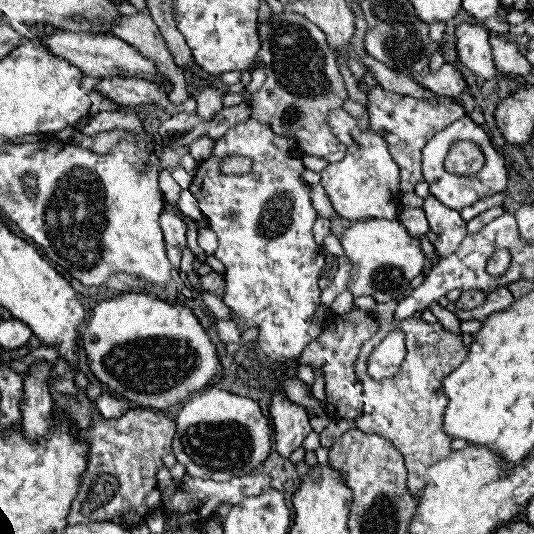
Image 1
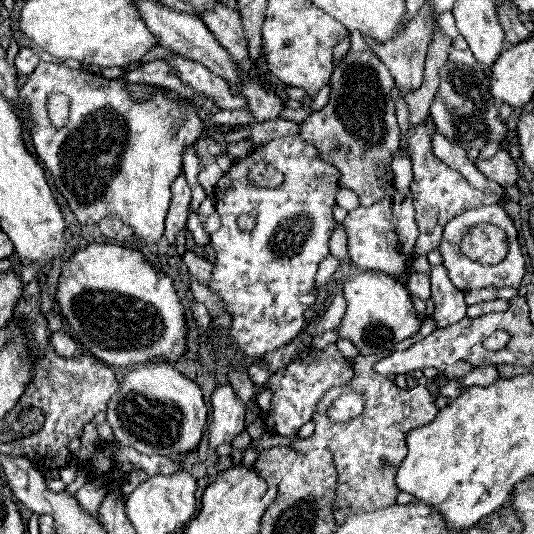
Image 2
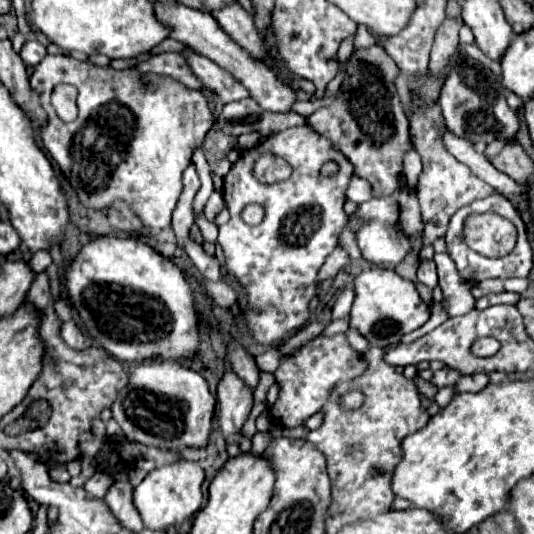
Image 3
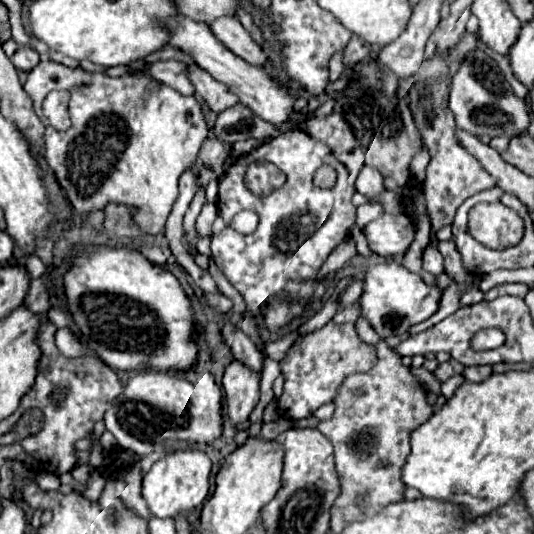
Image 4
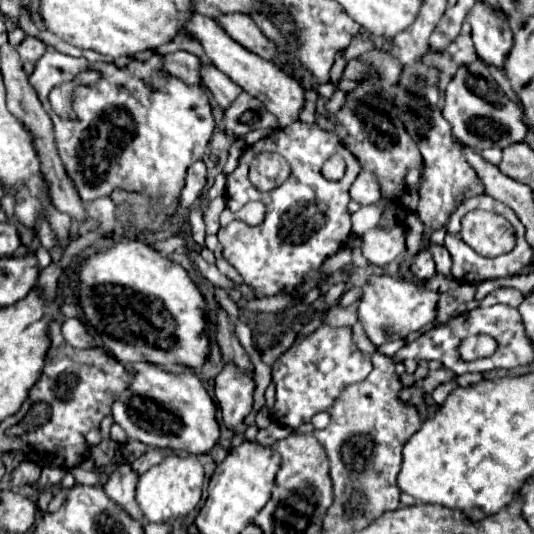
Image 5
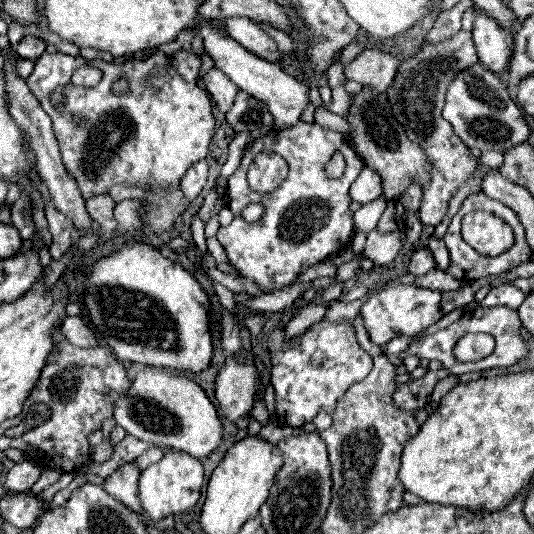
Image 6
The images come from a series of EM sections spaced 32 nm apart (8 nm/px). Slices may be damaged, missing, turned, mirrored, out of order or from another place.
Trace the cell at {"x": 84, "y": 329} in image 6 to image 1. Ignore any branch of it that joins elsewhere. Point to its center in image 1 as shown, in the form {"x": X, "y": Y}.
{"x": 110, "y": 406}

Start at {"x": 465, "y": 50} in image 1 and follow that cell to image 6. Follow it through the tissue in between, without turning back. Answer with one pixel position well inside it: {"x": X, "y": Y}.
{"x": 529, "y": 94}

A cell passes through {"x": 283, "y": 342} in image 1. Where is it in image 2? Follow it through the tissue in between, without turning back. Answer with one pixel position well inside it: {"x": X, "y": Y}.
{"x": 267, "y": 277}

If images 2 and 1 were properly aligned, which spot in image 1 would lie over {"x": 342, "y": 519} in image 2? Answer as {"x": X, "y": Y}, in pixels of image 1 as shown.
{"x": 423, "y": 497}

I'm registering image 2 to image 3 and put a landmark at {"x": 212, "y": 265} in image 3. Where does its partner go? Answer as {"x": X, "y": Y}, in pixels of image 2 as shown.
{"x": 205, "y": 272}

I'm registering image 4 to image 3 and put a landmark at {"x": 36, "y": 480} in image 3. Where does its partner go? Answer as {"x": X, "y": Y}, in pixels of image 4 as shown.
{"x": 29, "y": 488}

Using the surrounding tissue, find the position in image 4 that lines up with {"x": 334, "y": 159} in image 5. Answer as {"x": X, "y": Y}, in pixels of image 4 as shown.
{"x": 327, "y": 167}

